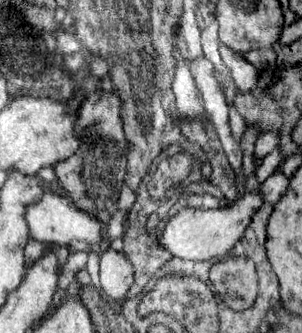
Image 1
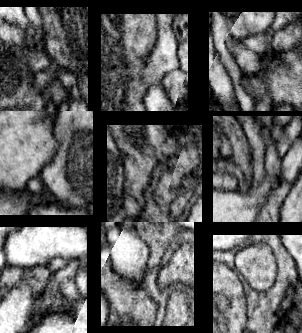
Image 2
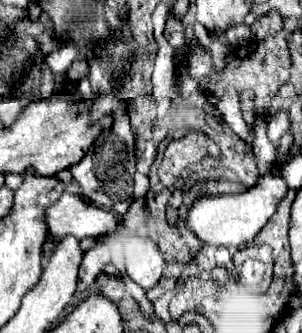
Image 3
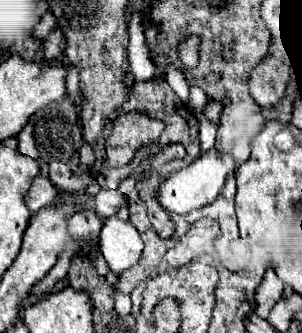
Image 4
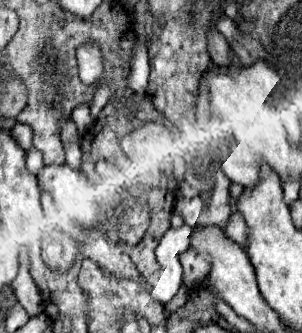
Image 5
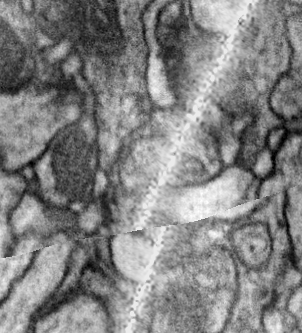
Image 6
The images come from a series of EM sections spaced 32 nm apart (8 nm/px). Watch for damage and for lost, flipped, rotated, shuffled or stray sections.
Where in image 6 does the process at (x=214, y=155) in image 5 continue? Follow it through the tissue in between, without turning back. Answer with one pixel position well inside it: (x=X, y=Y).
(x=66, y=172)

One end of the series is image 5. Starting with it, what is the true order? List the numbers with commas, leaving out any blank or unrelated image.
5, 4, 6, 3, 1, 2

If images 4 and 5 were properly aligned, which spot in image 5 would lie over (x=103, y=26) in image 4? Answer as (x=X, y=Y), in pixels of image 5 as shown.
(x=172, y=35)

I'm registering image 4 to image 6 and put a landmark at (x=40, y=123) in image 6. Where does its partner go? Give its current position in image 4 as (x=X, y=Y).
(x=22, y=98)

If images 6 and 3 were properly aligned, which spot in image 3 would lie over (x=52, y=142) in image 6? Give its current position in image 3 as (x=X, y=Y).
(x=89, y=149)

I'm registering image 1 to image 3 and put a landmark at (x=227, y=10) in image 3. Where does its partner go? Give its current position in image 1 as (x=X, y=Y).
(x=255, y=32)

